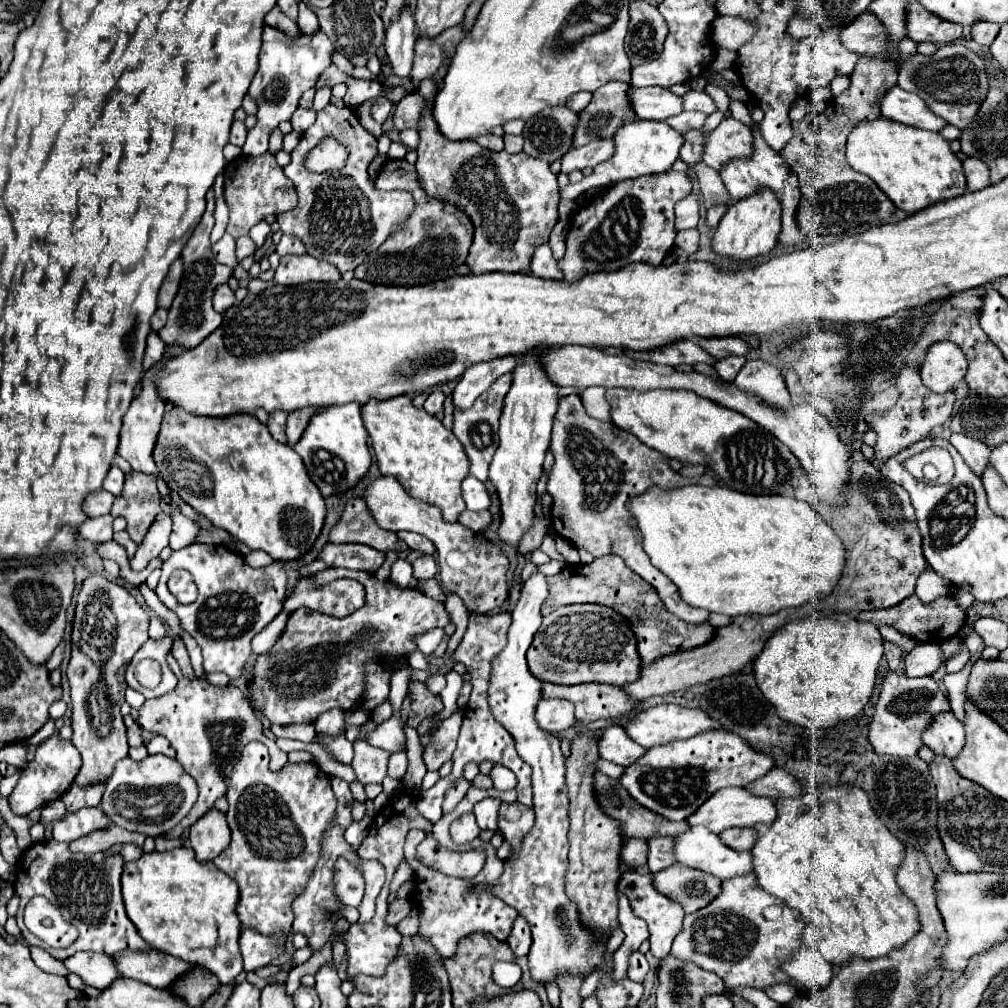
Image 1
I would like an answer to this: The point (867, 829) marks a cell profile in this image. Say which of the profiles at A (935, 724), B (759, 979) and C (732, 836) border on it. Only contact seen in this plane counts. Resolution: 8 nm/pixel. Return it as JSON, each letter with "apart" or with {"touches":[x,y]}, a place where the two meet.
{"A":"apart","B":{"touches":[785,903]},"C":{"touches":[754,839]}}

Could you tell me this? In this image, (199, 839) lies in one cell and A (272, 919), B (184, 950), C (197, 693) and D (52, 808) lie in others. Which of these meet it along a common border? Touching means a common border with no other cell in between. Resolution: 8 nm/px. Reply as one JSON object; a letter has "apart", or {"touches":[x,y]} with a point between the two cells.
{"A":{"touches":[230,836]},"B":{"touches":[195,856]},"C":{"touches":[199,818]},"D":"apart"}

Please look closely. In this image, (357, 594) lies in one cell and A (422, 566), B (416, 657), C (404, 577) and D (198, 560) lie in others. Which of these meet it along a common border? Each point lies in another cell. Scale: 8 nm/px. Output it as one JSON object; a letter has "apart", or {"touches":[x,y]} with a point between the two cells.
{"A":"apart","B":"apart","C":"apart","D":{"touches":[282,605]}}

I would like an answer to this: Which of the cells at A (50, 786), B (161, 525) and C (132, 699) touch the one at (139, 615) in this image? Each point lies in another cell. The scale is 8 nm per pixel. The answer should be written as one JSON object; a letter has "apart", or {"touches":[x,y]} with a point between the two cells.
{"A":{"touches":[80,758]},"B":"apart","C":{"touches":[124,694]}}

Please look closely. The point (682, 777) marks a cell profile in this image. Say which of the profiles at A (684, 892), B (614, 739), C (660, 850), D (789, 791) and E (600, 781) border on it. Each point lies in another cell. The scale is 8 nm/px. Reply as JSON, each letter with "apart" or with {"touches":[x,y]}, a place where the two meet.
{"A":"apart","B":{"touches":[637,758]},"C":"apart","D":{"touches":[759,776]},"E":{"touches":[647,807]}}

